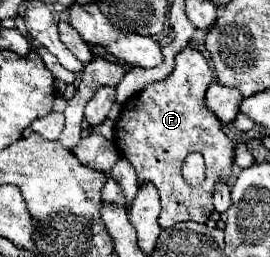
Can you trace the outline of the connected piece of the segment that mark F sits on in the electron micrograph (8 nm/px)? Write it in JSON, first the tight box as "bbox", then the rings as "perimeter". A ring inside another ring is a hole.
{"bbox":[115,47,235,227],"perimeter":[[[183,47],[175,55],[175,69],[163,81],[149,83],[143,91],[133,95],[125,105],[115,125],[115,143],[121,155],[131,161],[137,171],[139,183],[151,181],[161,197],[159,225],[173,227],[179,221],[203,223],[213,211],[213,185],[219,177],[231,175],[235,147],[225,135],[223,125],[205,107],[205,91],[213,81],[213,71],[197,49]],[[199,151],[205,157],[205,181],[199,187],[191,187],[181,177],[181,165],[185,157]]]}

